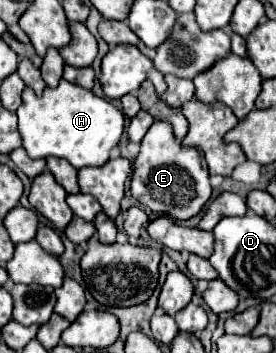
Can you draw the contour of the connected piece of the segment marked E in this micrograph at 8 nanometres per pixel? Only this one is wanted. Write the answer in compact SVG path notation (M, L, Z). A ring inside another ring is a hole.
M154 121L142 139L136 161L132 163L130 195L152 213L166 215L174 221L186 221L198 215L212 195L208 167L202 153L196 147L182 147L170 129L170 123Z

